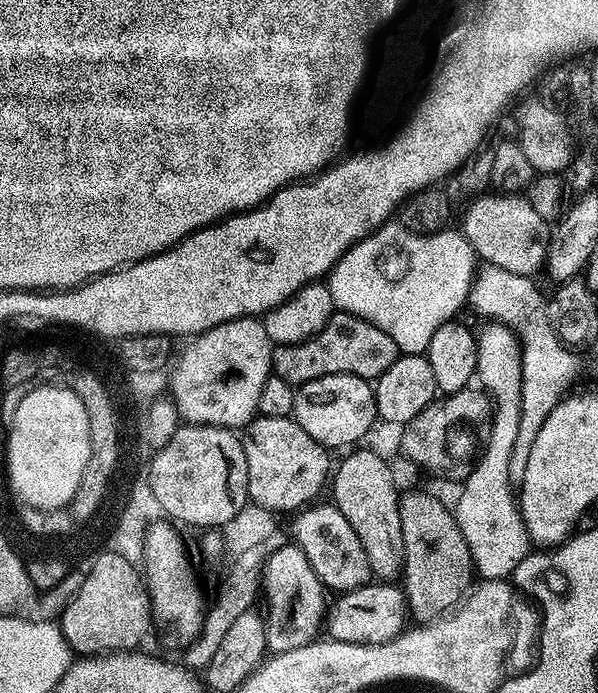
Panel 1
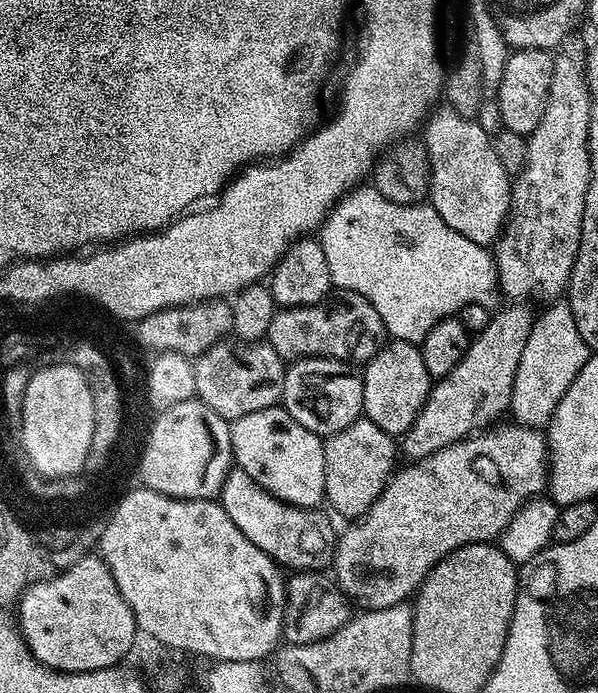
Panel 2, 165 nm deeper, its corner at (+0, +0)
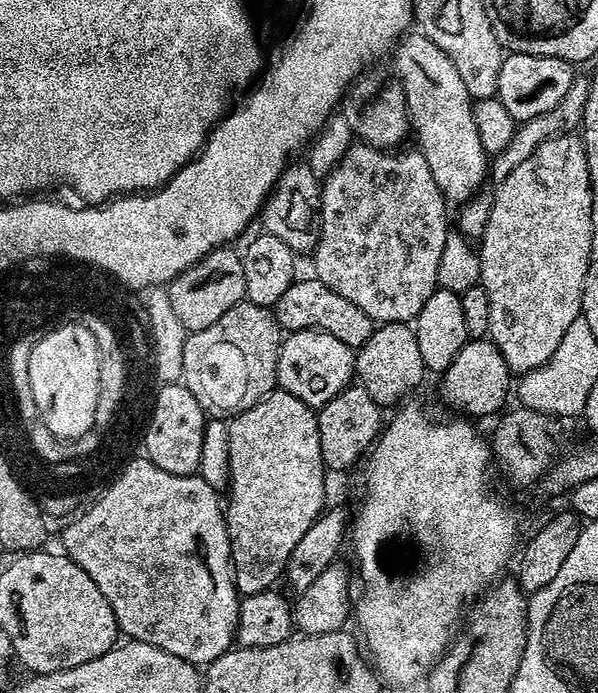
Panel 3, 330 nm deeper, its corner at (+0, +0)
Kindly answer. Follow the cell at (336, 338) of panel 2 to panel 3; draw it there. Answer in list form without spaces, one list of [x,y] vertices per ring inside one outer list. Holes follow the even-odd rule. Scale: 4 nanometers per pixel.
[[[300,278],[292,283],[286,290],[286,294],[278,298],[274,306],[274,315],[281,329],[288,332],[301,332],[307,328],[316,328],[319,332],[334,334],[334,338],[346,342],[346,346],[353,350],[359,350],[366,343],[374,327],[373,320],[362,310],[358,310],[354,302],[346,302],[342,294],[334,294],[330,286],[315,278],[309,280]]]

